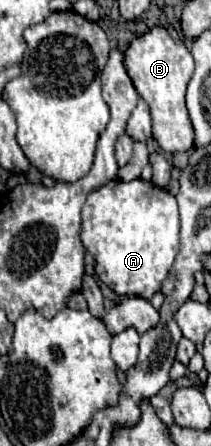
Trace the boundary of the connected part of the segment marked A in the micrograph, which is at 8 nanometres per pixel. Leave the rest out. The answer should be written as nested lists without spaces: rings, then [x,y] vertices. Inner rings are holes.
[[[118,178],[110,180],[98,190],[92,190],[82,206],[82,244],[86,246],[86,252],[92,254],[96,260],[98,278],[120,296],[138,294],[150,300],[152,294],[160,292],[160,286],[178,254],[178,234],[180,218],[176,198],[168,190],[154,186],[150,180],[144,178],[136,178],[130,182]]]

